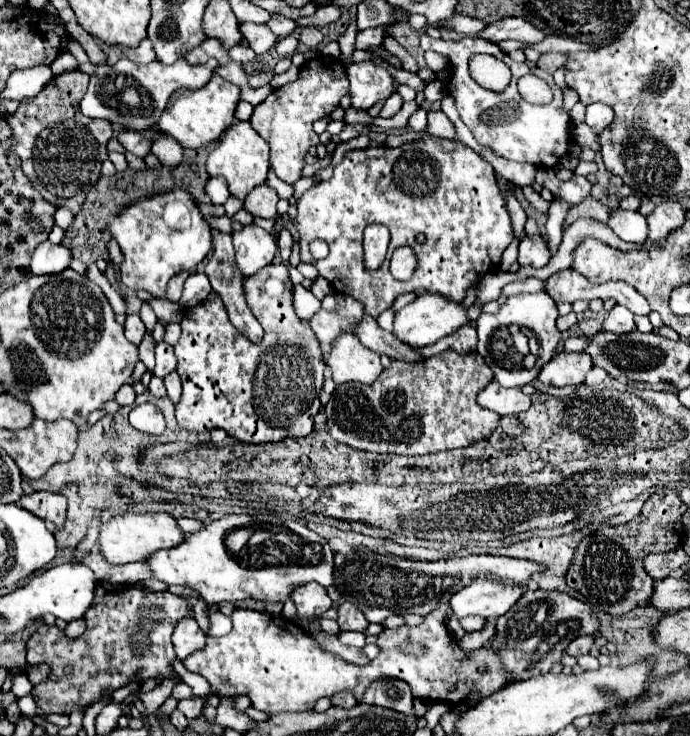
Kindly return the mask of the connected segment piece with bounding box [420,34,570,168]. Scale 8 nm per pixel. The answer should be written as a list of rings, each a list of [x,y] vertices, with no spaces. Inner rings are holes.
[[[426,34],[420,36],[422,50],[434,50],[438,54],[446,54],[450,58],[452,76],[448,82],[448,94],[456,100],[456,108],[460,112],[462,122],[472,130],[472,134],[478,138],[478,142],[490,146],[498,156],[514,162],[528,162],[540,168],[552,168],[558,164],[558,160],[568,152],[570,148],[570,116],[562,108],[562,90],[554,84],[552,76],[540,68],[528,68],[524,62],[514,62],[506,52],[498,48],[498,44],[492,44],[482,38],[460,38],[460,40],[436,40]],[[474,54],[492,54],[506,62],[512,70],[512,82],[504,92],[492,92],[482,88],[468,72],[468,60]],[[534,72],[540,78],[546,78],[548,86],[554,92],[554,100],[550,104],[528,104],[518,88],[516,80],[524,74]]]

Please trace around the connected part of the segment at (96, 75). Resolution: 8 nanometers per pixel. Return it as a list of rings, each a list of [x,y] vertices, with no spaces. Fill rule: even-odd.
[[[122,58],[114,66],[106,66],[106,64],[92,66],[92,70],[88,70],[88,74],[92,76],[88,94],[80,102],[82,114],[88,118],[104,118],[104,120],[110,120],[112,124],[122,124],[124,128],[132,128],[132,130],[154,128],[160,114],[166,108],[170,94],[178,88],[188,88],[188,90],[202,88],[210,80],[212,70],[216,66],[218,66],[218,62],[214,62],[214,60],[210,60],[202,66],[192,66],[184,58],[178,58],[178,62],[174,62],[170,66],[166,66],[158,60],[138,66],[136,62],[130,62],[128,58]],[[116,86],[124,86],[122,102],[120,102],[120,94],[118,94]]]

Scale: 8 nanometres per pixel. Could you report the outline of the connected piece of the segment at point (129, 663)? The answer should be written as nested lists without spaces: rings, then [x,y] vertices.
[[[98,582],[96,596],[92,606],[88,608],[86,620],[86,632],[80,638],[68,638],[62,630],[56,626],[42,624],[28,640],[28,664],[48,664],[52,670],[52,678],[36,684],[32,690],[32,696],[42,708],[44,714],[70,714],[74,706],[90,706],[96,700],[100,700],[100,694],[112,694],[116,688],[128,684],[130,680],[144,682],[146,678],[154,676],[158,680],[176,676],[172,670],[172,632],[180,618],[192,614],[192,610],[186,606],[186,600],[182,596],[174,596],[170,592],[154,592],[144,594],[138,584],[110,584],[110,582]]]

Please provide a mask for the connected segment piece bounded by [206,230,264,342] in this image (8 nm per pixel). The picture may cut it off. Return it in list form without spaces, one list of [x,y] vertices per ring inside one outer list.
[[[212,230],[212,236],[214,236],[214,254],[210,258],[210,262],[206,264],[206,276],[212,284],[212,290],[222,298],[226,310],[228,310],[228,316],[230,316],[230,322],[250,340],[250,342],[258,342],[262,340],[264,336],[264,330],[262,326],[256,322],[254,314],[246,302],[246,292],[242,292],[242,282],[244,282],[244,276],[242,272],[238,270],[236,262],[234,262],[234,248],[232,248],[232,236],[230,234],[222,234],[218,230]]]

